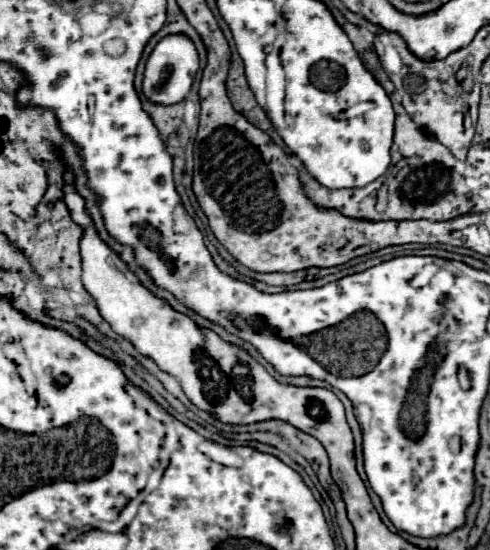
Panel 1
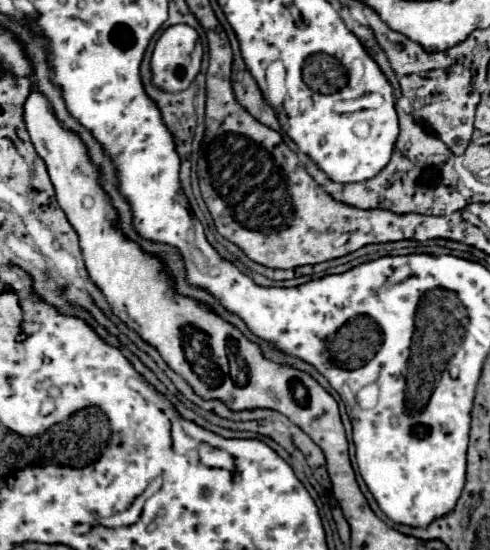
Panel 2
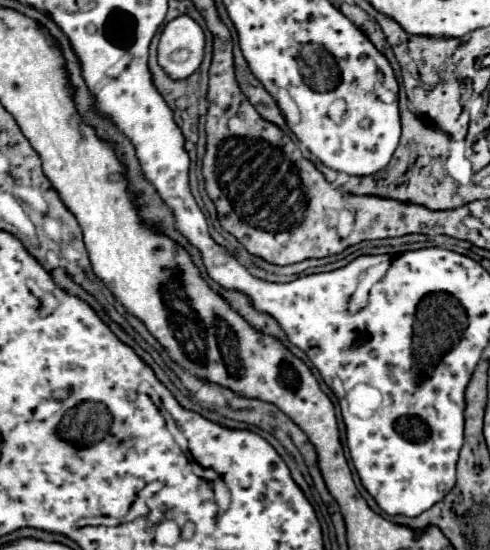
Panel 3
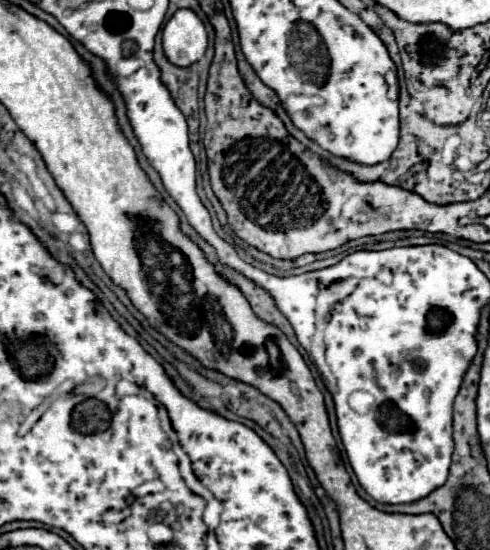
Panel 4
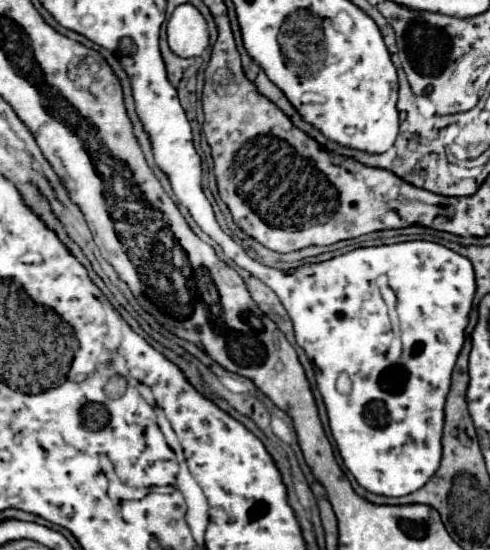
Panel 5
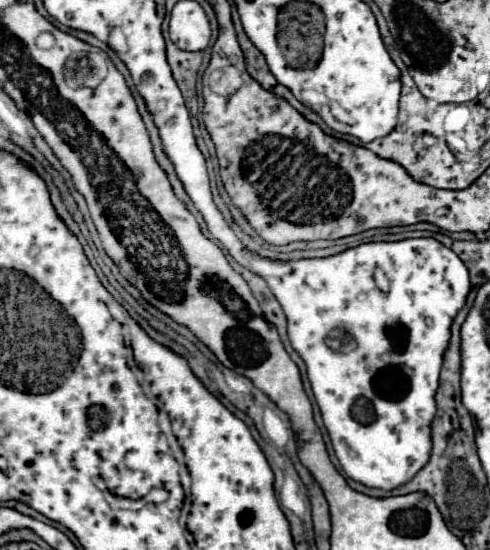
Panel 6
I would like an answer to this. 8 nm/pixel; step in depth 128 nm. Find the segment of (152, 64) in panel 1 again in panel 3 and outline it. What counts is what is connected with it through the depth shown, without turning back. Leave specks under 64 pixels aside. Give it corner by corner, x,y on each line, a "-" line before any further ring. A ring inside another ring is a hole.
190,16
168,22
158,42
158,64
172,80
192,76
204,56
204,32

